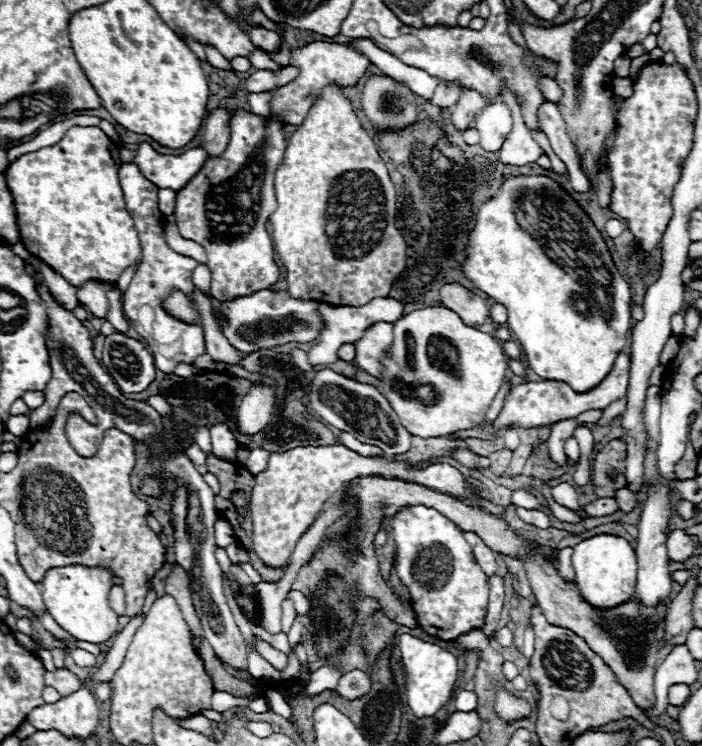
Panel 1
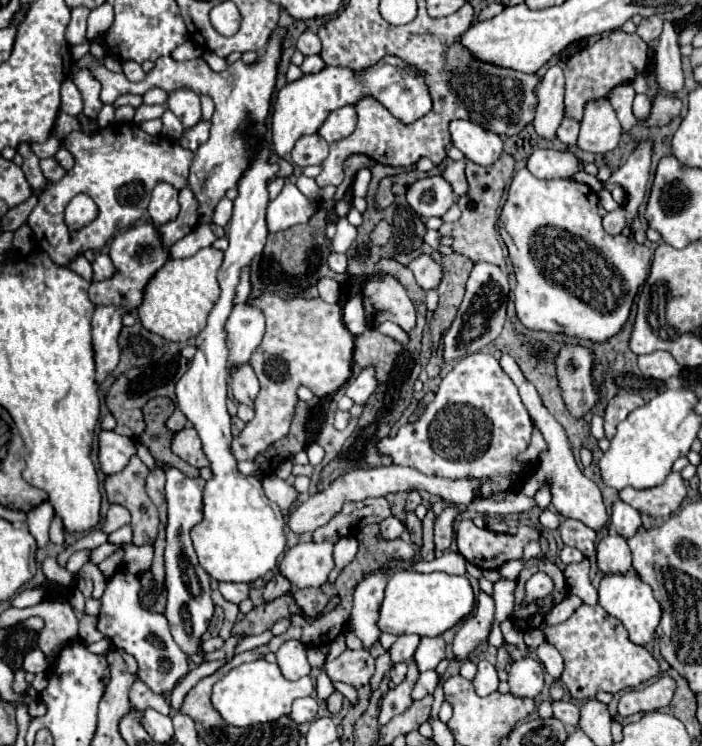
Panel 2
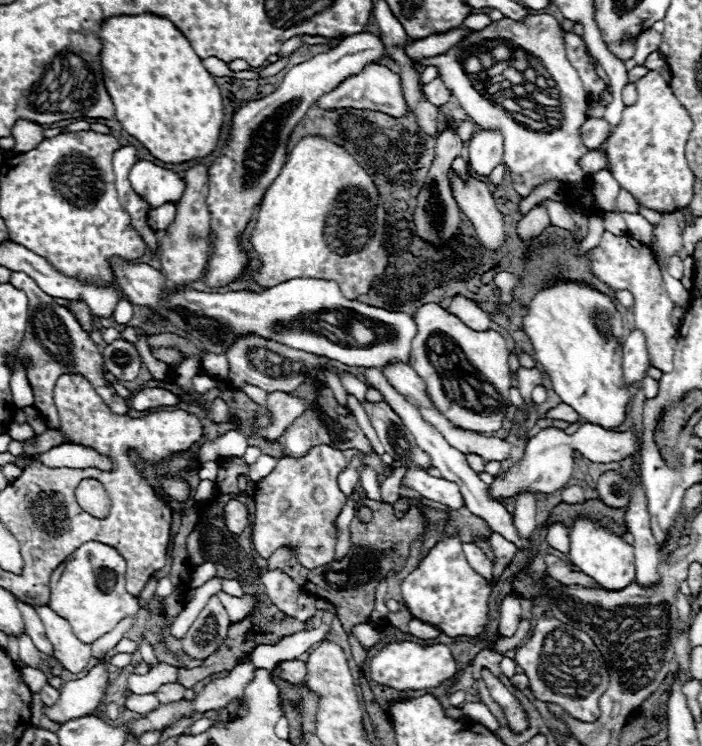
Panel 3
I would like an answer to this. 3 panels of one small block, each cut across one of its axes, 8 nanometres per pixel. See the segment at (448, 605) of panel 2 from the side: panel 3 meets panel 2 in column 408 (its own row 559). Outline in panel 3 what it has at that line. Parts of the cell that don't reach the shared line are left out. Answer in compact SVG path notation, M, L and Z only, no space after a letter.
M576 518L576 524L570 532L570 564L580 568L586 576L596 580L604 590L622 590L634 582L634 548L626 544L618 534L602 530L586 518Z

